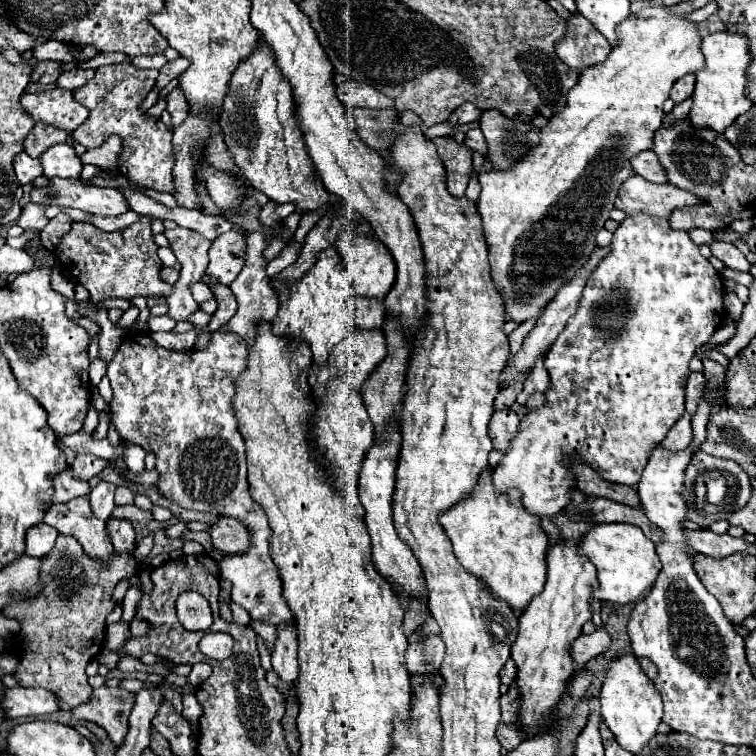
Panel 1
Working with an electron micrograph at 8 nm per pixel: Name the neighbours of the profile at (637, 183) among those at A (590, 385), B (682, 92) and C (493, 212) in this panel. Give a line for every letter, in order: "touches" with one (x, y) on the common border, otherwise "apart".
A: touches (648, 214)
B: apart
C: touches (619, 187)

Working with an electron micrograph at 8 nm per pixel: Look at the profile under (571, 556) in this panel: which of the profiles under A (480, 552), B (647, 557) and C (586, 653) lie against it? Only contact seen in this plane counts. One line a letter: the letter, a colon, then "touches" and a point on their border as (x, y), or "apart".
A: touches (545, 581)
B: touches (588, 559)
C: touches (569, 652)

